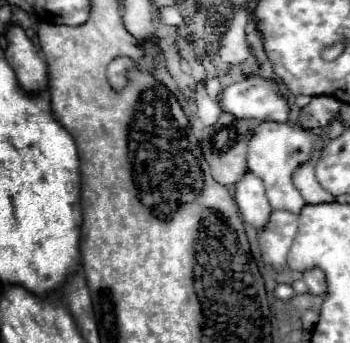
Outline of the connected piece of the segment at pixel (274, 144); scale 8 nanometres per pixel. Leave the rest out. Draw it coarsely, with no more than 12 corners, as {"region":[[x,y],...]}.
{"region":[[256,122],[248,170],[272,208],[300,212],[292,184],[316,136],[290,122]]}

